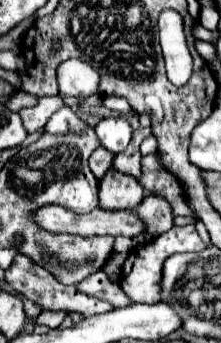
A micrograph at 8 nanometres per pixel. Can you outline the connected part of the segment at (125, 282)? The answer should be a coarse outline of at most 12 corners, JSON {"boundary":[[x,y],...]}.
{"boundary":[[195,224],[135,248],[119,286],[133,302],[159,302],[161,266],[203,250]]}

